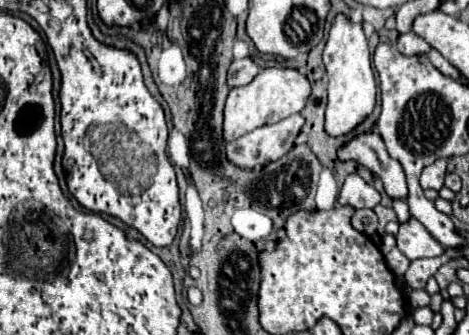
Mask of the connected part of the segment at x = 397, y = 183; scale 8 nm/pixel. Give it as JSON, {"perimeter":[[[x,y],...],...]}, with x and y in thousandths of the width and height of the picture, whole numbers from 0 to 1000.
{"perimeter":[[[804,394],[774,400],[748,418],[740,436],[723,442],[727,478],[761,478],[783,496],[800,525],[817,537],[821,579],[834,597],[868,597],[868,543],[864,513],[846,478],[838,478],[817,430],[817,412]]]}

